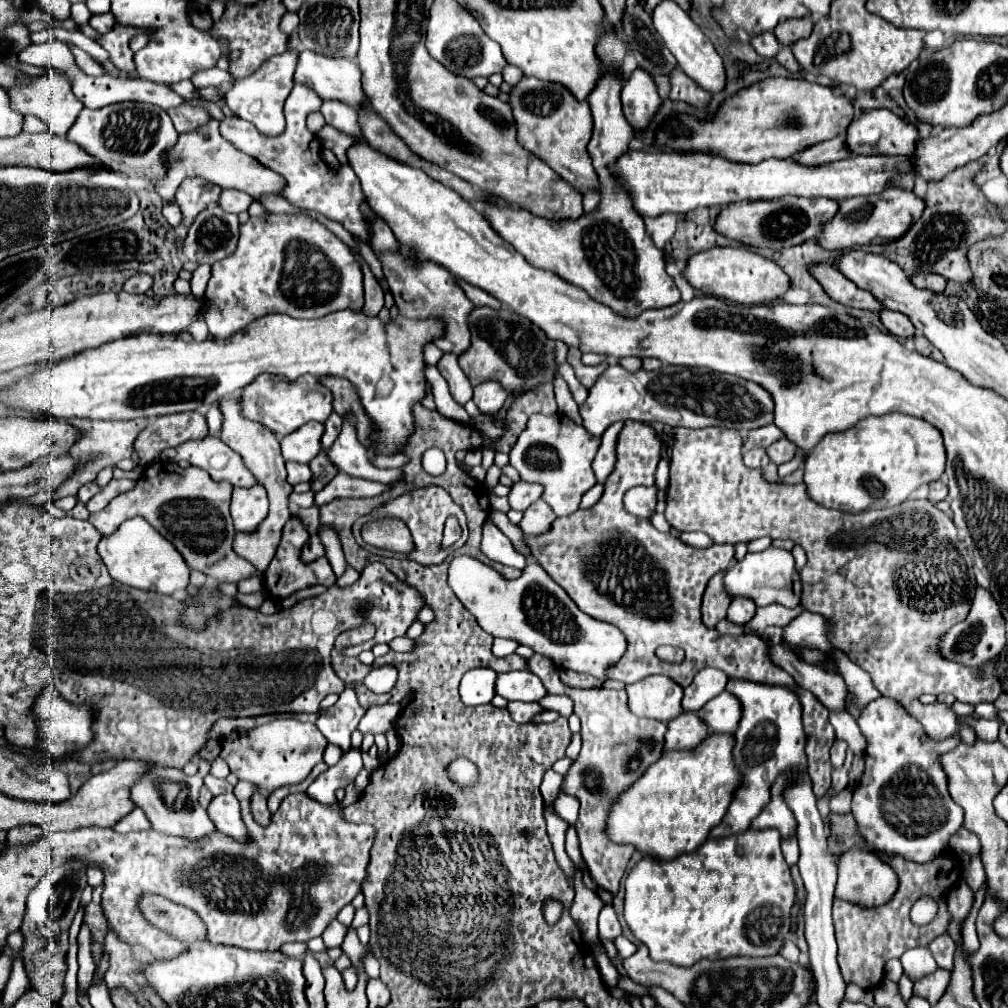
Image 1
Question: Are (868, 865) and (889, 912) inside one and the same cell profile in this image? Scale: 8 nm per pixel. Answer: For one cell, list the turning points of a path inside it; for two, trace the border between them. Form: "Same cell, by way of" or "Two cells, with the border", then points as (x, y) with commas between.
Two cells, with the border (866, 907), (884, 905), (884, 903), (888, 903), (888, 901), (892, 899), (892, 895), (896, 893), (896, 889), (898, 889), (898, 883)

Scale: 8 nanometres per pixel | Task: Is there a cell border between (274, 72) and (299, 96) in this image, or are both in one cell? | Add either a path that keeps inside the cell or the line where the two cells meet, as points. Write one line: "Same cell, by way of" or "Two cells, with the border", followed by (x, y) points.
Two cells, with the border (238, 117), (254, 124), (258, 132), (264, 135), (272, 137), (281, 135), (285, 131), (286, 126), (284, 115), (285, 101), (294, 88), (295, 82)

